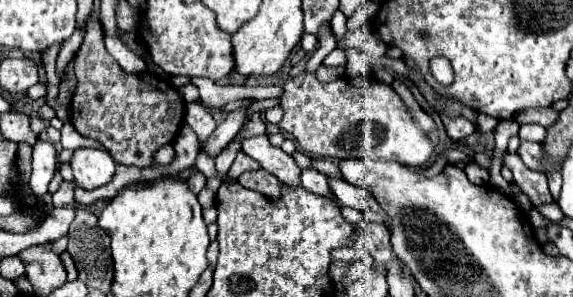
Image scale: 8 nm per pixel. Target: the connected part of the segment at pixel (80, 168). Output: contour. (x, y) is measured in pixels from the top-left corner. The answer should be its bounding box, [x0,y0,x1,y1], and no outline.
[71,149,115,191]

